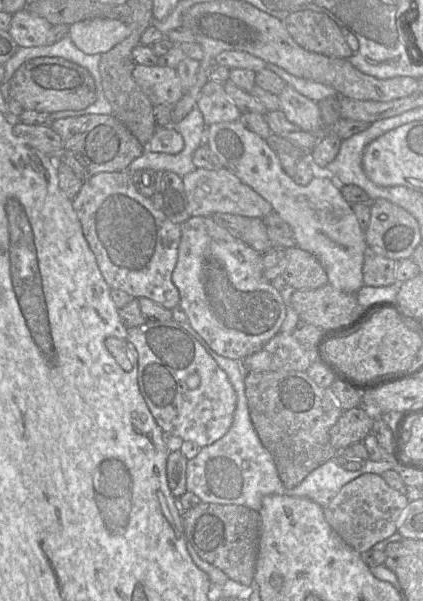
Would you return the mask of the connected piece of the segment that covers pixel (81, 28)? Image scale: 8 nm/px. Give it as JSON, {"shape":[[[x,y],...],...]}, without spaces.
{"shape":[[[92,18],[70,25],[69,36],[85,54],[102,54],[129,35],[129,26],[117,19]]]}

